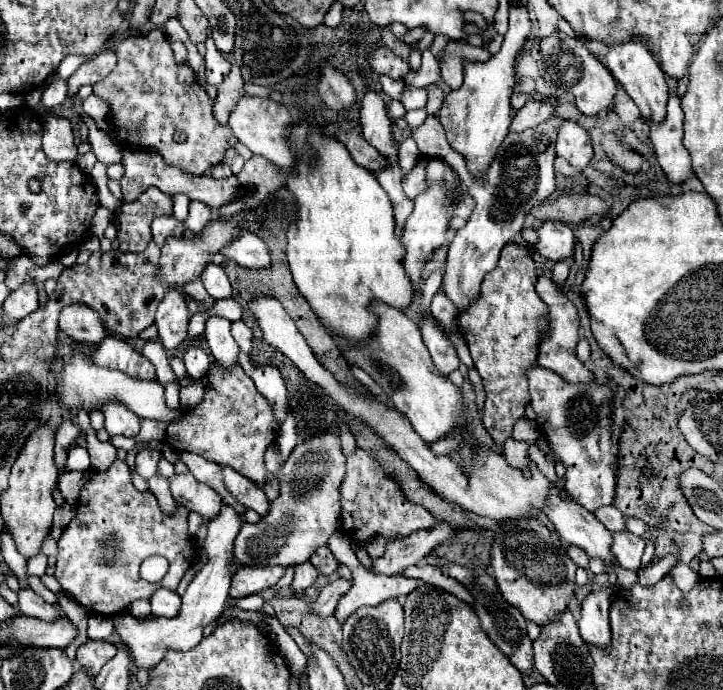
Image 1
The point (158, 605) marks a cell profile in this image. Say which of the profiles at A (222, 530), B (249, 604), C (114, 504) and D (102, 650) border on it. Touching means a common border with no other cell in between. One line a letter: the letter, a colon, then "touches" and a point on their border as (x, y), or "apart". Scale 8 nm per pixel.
A: touches (173, 616)
B: apart
C: touches (161, 588)
D: apart

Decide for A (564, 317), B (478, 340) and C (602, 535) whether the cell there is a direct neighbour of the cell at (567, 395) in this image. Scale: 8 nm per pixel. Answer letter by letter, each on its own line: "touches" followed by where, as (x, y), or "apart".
A: touches (561, 376)
B: touches (527, 384)
C: touches (580, 504)

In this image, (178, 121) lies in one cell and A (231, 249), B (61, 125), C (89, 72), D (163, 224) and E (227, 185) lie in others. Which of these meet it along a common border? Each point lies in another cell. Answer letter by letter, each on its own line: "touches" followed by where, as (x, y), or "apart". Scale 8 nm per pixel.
A: apart
B: apart
C: touches (111, 70)
D: apart
E: touches (165, 160)

